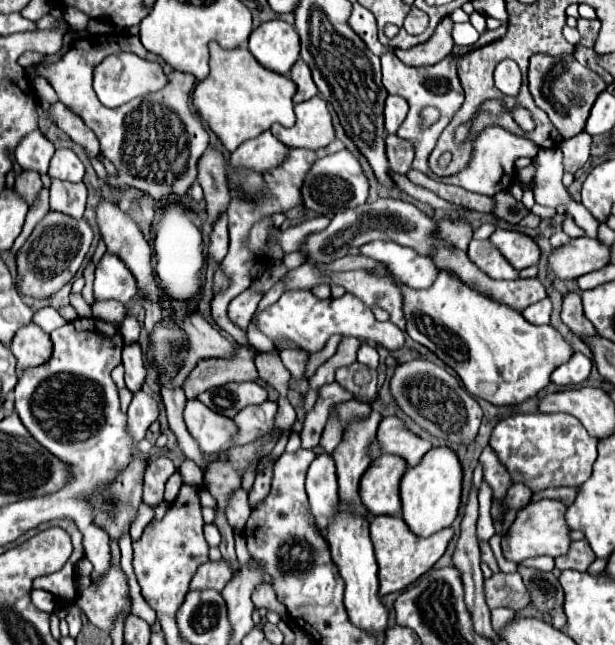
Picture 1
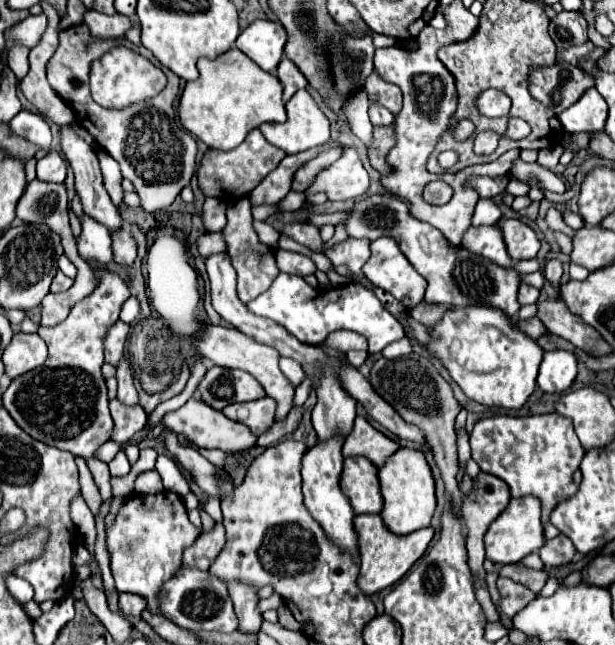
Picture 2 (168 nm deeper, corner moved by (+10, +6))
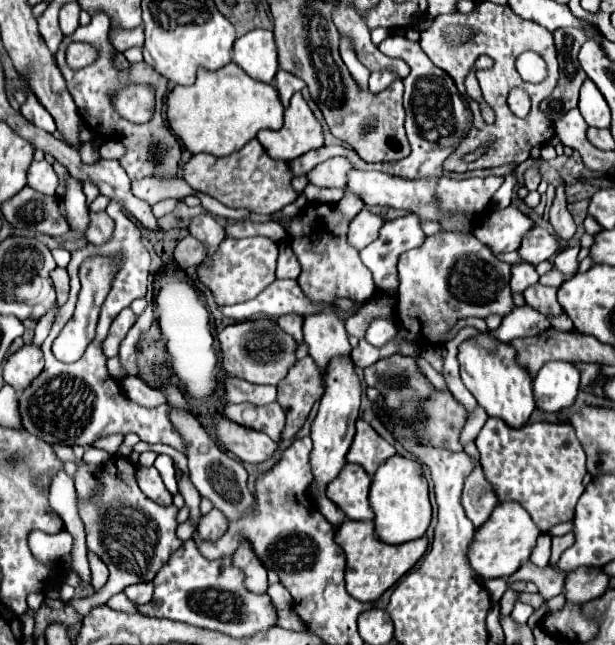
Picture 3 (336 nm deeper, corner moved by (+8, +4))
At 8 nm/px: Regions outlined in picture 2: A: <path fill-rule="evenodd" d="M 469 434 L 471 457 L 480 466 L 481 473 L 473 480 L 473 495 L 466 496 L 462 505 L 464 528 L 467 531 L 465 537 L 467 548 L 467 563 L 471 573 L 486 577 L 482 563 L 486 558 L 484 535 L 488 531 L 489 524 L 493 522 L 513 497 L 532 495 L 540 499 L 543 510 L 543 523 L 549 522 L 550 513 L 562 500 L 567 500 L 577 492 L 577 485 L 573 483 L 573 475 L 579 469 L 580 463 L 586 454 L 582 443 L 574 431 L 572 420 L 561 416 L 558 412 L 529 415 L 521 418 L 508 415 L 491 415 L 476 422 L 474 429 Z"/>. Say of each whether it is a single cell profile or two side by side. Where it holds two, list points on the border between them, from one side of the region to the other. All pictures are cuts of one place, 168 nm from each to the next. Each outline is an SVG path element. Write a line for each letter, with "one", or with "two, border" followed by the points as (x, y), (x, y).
A: two, border (481, 472), (484, 471), (499, 477), (508, 486), (508, 491), (512, 497)

